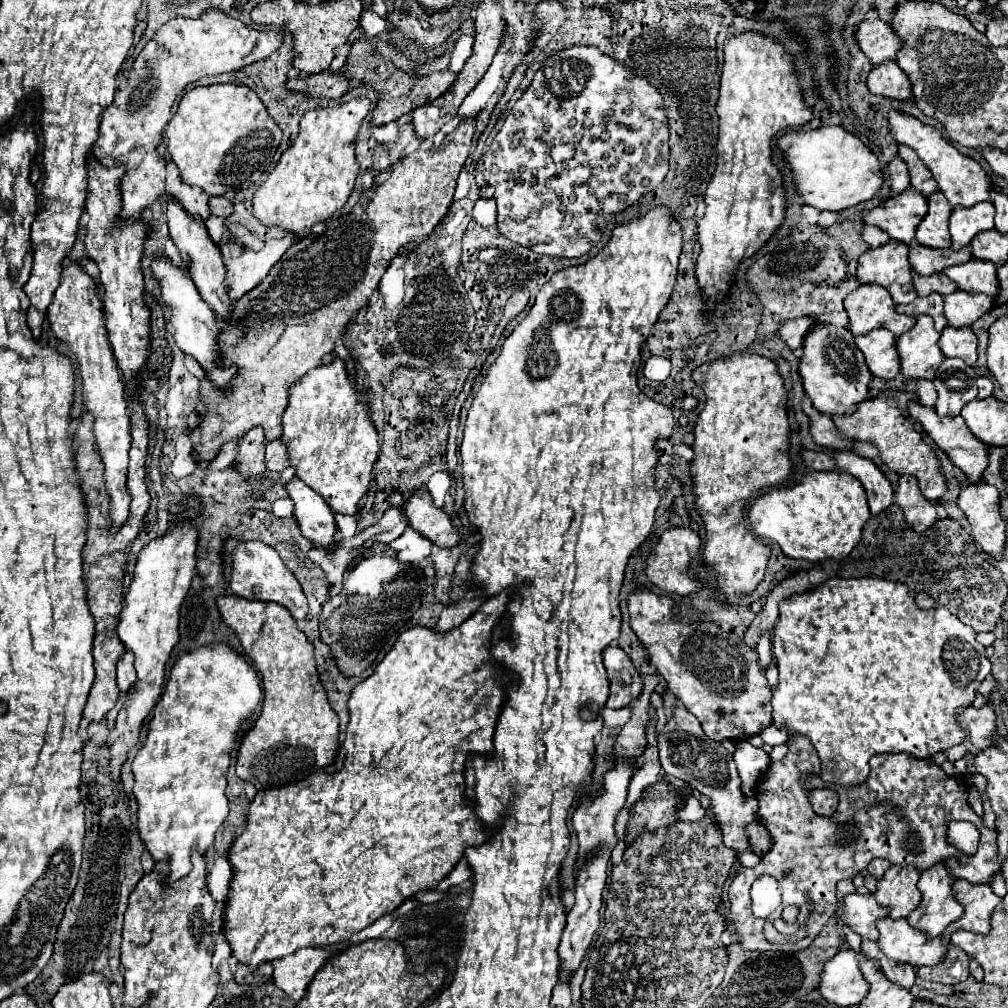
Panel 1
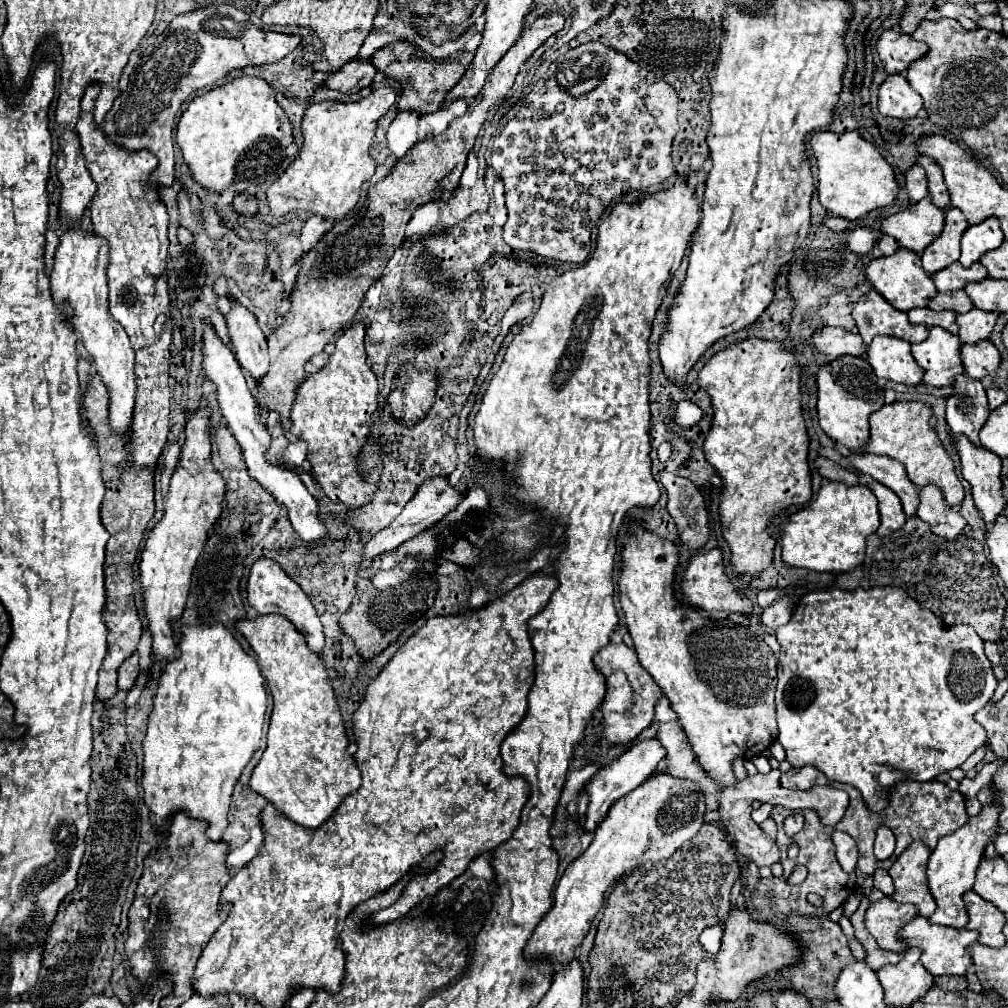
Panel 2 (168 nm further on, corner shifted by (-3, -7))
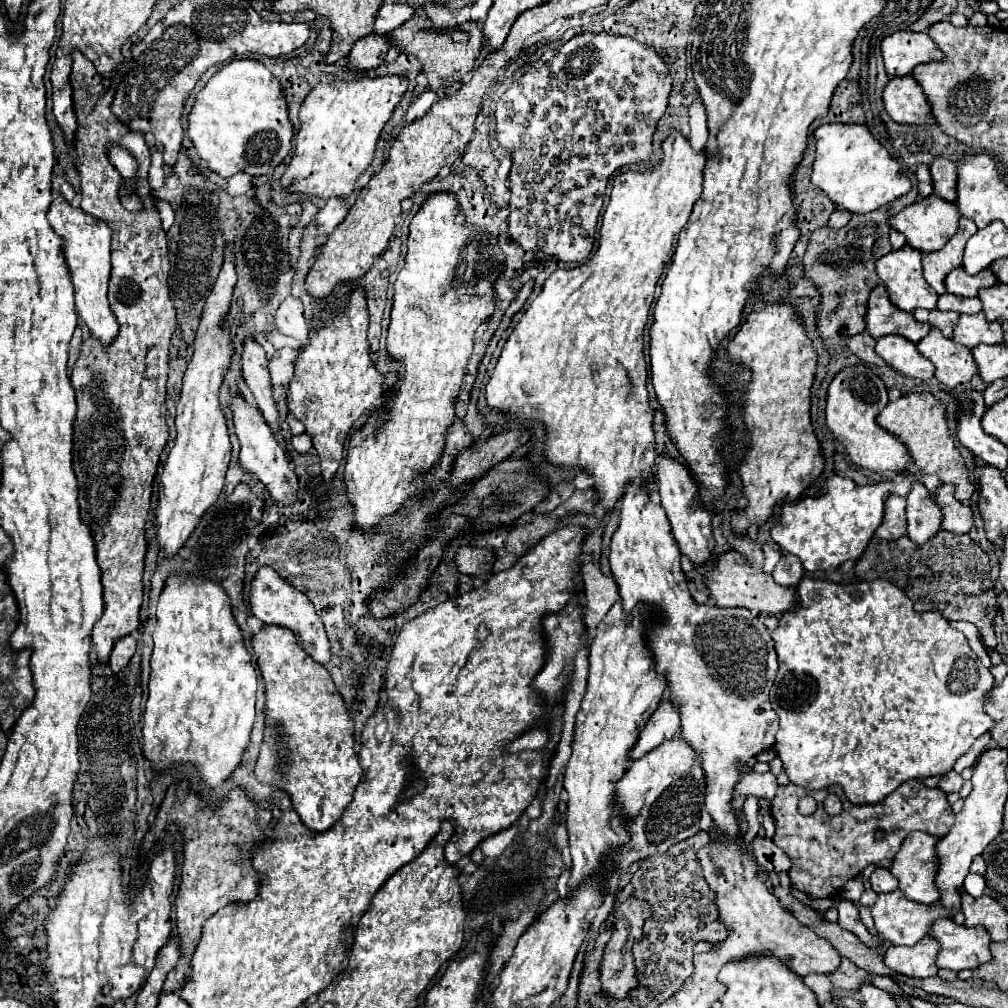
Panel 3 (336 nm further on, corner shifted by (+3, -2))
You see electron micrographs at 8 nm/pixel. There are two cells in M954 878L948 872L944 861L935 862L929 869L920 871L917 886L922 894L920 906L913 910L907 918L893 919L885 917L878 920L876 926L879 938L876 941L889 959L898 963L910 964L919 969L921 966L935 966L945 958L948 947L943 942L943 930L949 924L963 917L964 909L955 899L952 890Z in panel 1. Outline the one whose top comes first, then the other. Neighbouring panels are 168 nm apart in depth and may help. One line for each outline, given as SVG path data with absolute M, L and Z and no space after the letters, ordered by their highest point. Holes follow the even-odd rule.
M944 861L920 871L917 886L922 900L920 906L907 916L909 925L936 937L942 935L949 924L963 917L964 909L953 895L952 884L954 878Z
M885 917L876 926L879 938L876 941L889 959L898 963L910 964L919 969L921 966L935 966L945 958L948 947L943 936L930 937L917 927L909 925L905 918Z

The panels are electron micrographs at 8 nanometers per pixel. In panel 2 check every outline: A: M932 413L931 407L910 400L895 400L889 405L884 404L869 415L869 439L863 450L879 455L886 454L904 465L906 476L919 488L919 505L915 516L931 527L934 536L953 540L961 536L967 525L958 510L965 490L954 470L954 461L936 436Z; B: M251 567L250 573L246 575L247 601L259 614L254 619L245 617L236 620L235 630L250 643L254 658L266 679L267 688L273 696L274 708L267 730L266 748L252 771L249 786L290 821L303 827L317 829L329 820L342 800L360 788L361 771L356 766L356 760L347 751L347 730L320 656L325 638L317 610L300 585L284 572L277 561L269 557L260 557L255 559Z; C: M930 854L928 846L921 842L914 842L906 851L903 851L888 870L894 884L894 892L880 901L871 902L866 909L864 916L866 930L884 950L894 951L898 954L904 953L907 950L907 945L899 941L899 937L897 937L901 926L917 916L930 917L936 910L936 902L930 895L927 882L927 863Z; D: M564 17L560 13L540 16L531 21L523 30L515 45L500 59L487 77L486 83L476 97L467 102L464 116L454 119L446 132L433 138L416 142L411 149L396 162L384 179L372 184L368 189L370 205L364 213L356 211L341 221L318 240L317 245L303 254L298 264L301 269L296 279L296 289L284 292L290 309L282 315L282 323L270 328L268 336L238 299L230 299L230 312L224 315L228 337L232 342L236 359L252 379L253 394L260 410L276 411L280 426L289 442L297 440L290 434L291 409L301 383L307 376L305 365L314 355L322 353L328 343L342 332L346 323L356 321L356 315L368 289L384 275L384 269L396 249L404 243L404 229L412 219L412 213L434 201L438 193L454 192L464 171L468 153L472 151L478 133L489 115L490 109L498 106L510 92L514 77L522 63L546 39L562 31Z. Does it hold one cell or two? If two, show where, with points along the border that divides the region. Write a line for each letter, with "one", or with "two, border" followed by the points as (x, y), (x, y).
A: two, border (919, 488), (925, 484), (933, 483), (941, 491), (943, 499), (949, 505), (957, 507)
B: two, border (259, 614), (277, 613), (285, 616), (304, 638), (308, 647), (319, 655)
C: two, border (888, 897), (897, 902), (911, 903), (915, 907), (917, 915)
D: two, border (266, 336), (269, 358), (268, 369), (263, 375), (253, 381)

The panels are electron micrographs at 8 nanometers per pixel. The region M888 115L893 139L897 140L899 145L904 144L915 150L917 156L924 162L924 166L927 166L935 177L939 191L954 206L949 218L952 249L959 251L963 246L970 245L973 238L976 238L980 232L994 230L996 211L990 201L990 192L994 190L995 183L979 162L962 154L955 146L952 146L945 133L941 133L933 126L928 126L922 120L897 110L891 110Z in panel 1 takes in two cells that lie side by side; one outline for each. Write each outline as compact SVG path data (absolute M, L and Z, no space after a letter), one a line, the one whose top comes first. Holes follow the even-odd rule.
M891 110L888 115L893 139L897 140L899 145L904 144L915 150L917 156L924 162L924 166L927 166L935 177L939 191L945 195L952 206L970 207L983 201L990 201L990 192L995 188L994 179L983 170L979 162L952 146L945 133L897 110Z
M983 201L970 207L954 207L949 218L952 249L959 251L963 246L970 245L980 232L994 230L995 216L992 201Z

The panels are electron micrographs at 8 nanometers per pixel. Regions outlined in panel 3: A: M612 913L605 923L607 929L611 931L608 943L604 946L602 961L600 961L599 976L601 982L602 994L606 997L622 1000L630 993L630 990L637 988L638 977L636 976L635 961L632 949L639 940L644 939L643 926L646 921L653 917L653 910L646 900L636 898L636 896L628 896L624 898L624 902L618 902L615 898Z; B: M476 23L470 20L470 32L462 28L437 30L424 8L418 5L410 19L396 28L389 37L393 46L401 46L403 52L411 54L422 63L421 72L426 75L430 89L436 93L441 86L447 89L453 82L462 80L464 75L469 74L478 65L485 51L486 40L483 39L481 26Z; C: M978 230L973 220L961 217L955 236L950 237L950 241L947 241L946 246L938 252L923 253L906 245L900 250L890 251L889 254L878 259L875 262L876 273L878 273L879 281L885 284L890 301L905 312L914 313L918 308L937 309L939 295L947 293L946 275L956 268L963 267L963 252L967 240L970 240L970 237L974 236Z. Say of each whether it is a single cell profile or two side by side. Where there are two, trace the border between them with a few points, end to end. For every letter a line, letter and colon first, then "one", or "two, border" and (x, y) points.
A: one
B: one
C: two, border (923, 253), (922, 275), (938, 295)

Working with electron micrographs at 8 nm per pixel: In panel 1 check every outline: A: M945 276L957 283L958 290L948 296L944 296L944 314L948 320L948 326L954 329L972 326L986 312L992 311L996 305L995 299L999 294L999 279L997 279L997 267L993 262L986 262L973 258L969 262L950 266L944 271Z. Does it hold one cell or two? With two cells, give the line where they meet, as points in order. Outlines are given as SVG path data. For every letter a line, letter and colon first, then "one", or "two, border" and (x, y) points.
A: two, border (958, 289), (963, 289), (969, 293), (985, 293), (994, 300)

